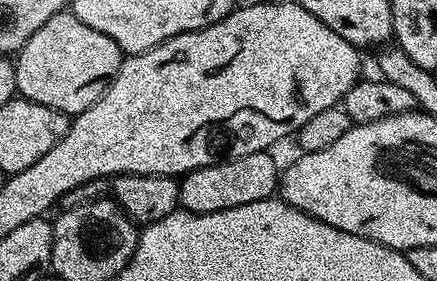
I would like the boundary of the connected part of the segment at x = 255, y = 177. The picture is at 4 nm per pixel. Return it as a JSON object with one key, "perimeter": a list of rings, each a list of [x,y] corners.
{"perimeter":[[[261,153],[225,162],[215,172],[217,175],[213,179],[214,171],[211,167],[200,167],[197,171],[189,171],[179,180],[179,206],[185,211],[195,211],[198,215],[205,215],[222,209],[234,209],[238,205],[250,205],[250,201],[273,198],[278,187],[278,167],[276,171],[276,163],[270,156],[271,154]]]}

